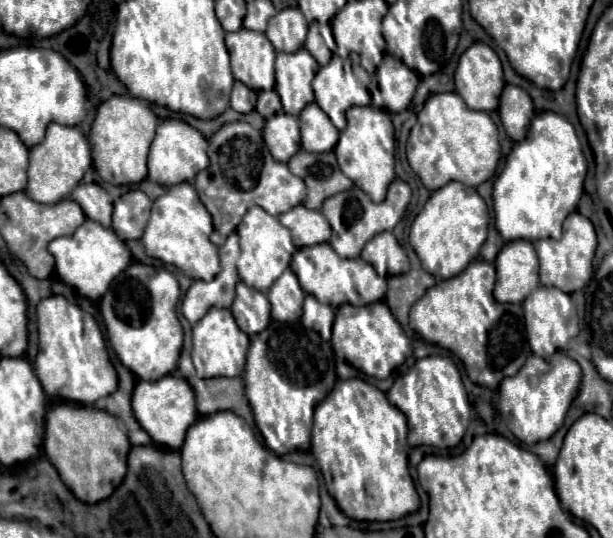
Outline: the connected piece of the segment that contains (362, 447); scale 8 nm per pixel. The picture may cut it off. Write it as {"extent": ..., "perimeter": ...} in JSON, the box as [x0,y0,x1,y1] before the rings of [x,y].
{"extent":[310,378,420,522],"perimeter":[[[362,378],[338,380],[336,386],[332,388],[332,392],[316,406],[310,451],[318,460],[330,496],[344,514],[348,514],[350,518],[356,518],[356,520],[386,522],[386,520],[398,520],[398,518],[418,510],[420,498],[416,494],[414,482],[408,472],[410,446],[406,442],[406,432],[408,432],[406,416],[402,416],[402,412],[388,402],[388,398],[382,390],[378,390],[376,386],[368,384]]]}

